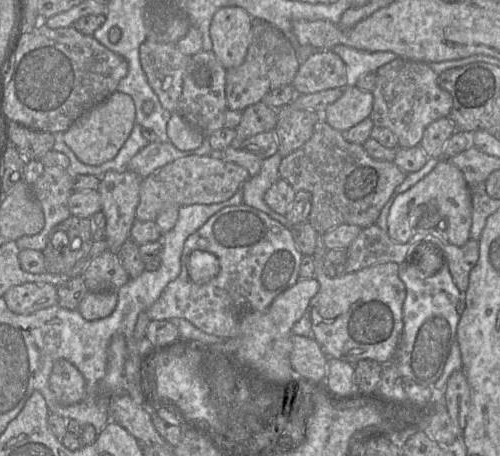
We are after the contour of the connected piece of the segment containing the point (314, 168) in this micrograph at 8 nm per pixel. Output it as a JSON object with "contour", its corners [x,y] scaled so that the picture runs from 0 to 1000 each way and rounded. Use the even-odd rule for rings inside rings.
{"contour":[[[648,261],[632,270],[622,303],[600,325],[566,344],[558,364],[560,390],[572,395],[594,421],[614,419],[624,430],[622,463],[614,487],[650,513],[686,491],[732,500],[752,491],[760,465],[790,412],[810,393],[812,377],[786,353],[758,353],[742,344],[726,318],[694,309],[684,289],[662,279]]]}

